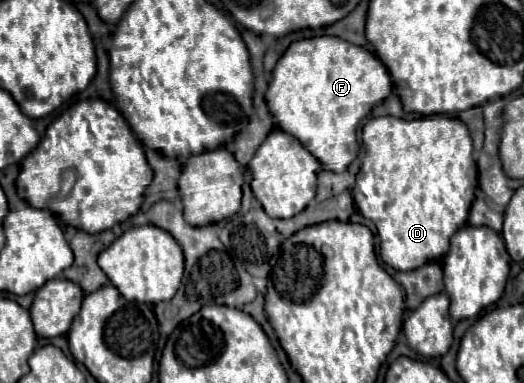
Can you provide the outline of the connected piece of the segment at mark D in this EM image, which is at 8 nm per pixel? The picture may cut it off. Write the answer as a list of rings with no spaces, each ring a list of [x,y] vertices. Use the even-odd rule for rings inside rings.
[[[390,115],[388,117],[374,117],[362,129],[362,143],[364,143],[364,159],[362,159],[362,167],[360,167],[358,177],[356,177],[356,189],[352,189],[351,193],[356,209],[366,219],[370,219],[376,225],[376,229],[378,229],[382,261],[386,265],[398,269],[398,271],[412,271],[412,269],[418,269],[420,265],[424,265],[428,261],[440,261],[444,257],[444,253],[448,251],[448,241],[450,241],[452,233],[456,229],[460,229],[462,225],[466,225],[468,209],[470,209],[472,199],[474,199],[472,189],[476,187],[476,177],[474,177],[476,175],[476,163],[472,159],[472,139],[470,139],[468,127],[460,119],[448,117],[448,115],[432,115],[432,117],[412,119],[412,121],[406,121],[406,119],[400,119],[400,117],[390,117]]]

